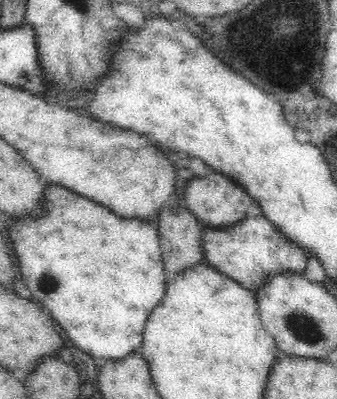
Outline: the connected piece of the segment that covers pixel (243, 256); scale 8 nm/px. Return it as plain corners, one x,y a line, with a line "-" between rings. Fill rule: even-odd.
265,215
246,217
227,228
202,228
201,246
206,262
223,276
239,282
252,293
277,272
305,274
307,252
285,238

